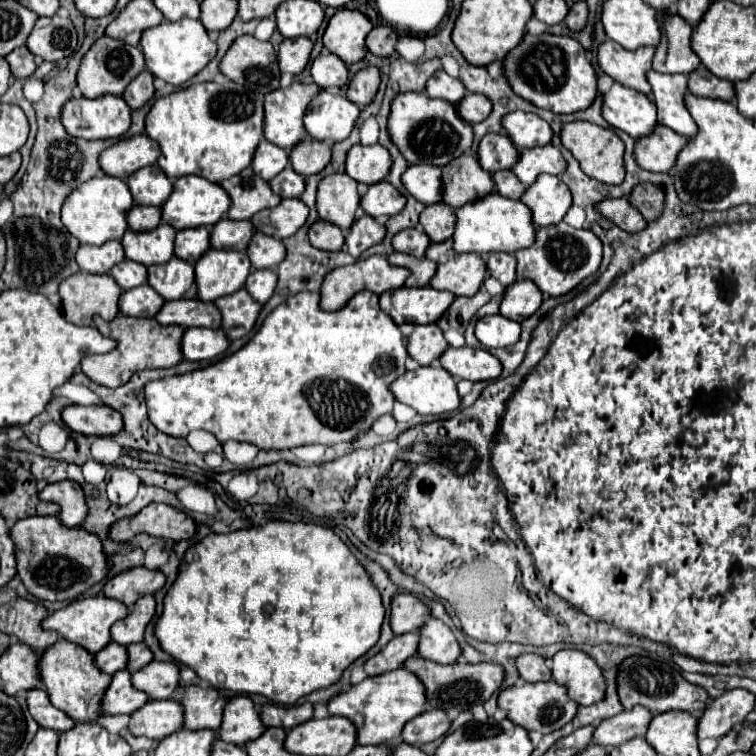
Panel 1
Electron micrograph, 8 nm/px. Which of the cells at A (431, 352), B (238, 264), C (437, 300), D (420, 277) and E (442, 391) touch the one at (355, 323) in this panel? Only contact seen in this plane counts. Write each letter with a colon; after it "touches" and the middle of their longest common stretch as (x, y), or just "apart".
A: touches (406, 347)
B: apart
C: touches (386, 313)
D: apart
E: touches (390, 384)

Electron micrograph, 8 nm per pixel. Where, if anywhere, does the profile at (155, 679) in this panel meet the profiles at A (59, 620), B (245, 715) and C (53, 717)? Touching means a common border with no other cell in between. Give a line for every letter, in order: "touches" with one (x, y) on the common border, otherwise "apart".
A: apart
B: apart
C: apart

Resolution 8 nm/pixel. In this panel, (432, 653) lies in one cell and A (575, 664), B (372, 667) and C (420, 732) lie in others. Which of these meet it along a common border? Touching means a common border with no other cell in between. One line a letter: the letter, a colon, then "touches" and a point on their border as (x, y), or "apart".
A: apart
B: touches (418, 642)
C: apart

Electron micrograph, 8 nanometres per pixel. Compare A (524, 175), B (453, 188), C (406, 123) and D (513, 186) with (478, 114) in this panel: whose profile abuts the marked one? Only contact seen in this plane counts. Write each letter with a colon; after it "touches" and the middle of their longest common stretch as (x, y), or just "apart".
A: apart
B: apart
C: touches (460, 116)
D: apart

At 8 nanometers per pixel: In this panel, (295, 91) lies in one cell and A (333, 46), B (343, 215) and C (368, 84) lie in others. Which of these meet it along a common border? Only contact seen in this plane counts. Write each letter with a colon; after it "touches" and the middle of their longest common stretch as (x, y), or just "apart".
A: apart
B: apart
C: apart

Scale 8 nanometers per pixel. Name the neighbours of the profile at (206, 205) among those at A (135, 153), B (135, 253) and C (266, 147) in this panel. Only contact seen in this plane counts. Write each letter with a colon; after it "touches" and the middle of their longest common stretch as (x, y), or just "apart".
A: apart
B: touches (169, 225)
C: apart

